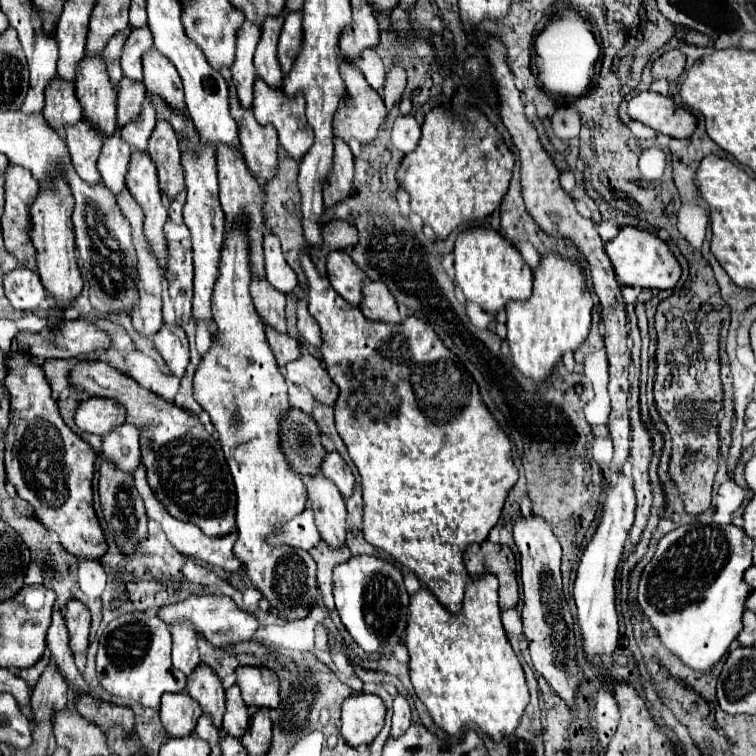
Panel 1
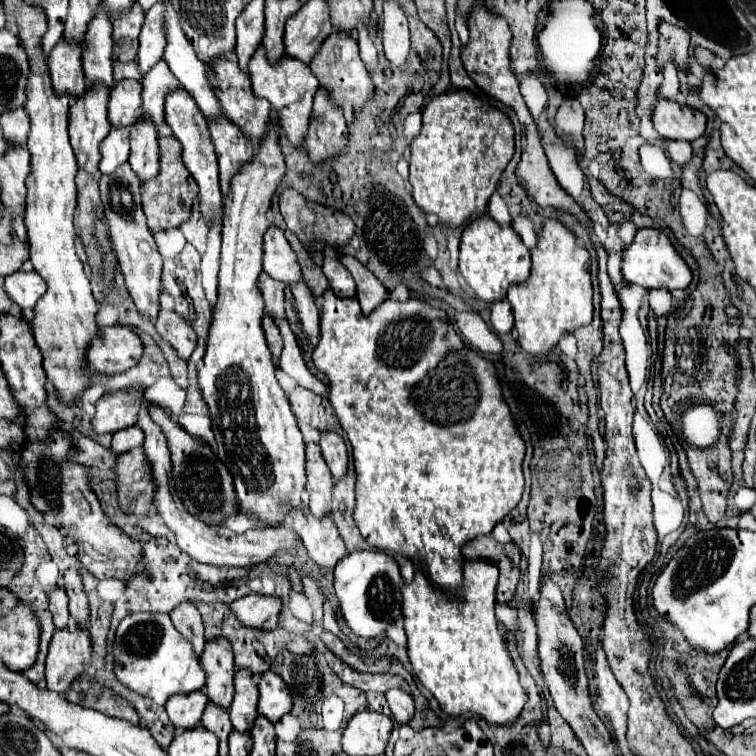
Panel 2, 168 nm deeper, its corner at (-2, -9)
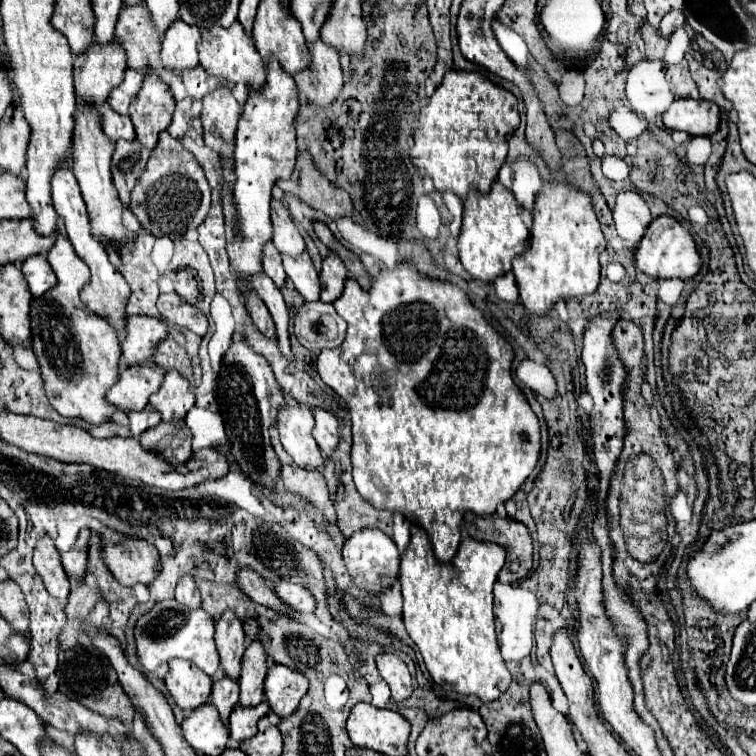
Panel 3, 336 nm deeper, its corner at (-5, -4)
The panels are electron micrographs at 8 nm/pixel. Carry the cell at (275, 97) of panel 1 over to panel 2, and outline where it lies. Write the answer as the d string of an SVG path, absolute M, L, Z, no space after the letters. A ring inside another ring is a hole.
M260 46L260 50L250 60L248 74L250 74L252 90L254 90L256 98L266 98L274 106L278 126L282 128L282 132L286 134L290 144L296 146L296 148L302 146L304 140L306 140L306 132L308 132L308 122L310 122L310 112L312 112L312 98L318 90L318 80L314 78L310 68L304 62L288 58L288 56L282 56L280 62L270 66L270 62L266 60L266 54Z

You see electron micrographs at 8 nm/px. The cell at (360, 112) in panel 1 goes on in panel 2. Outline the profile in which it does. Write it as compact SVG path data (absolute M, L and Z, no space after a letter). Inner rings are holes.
M332 32L320 46L314 60L310 62L310 70L318 78L320 86L328 92L330 100L340 108L348 102L348 104L352 104L354 110L360 110L368 100L374 98L374 84L360 60L358 42L346 34Z

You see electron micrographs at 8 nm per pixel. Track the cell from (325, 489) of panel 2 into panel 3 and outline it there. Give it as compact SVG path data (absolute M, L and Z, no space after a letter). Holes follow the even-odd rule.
M285 395L285 407L281 407L277 425L283 449L293 457L293 461L303 469L323 469L323 455L311 435L313 431L313 413L307 405L293 401Z

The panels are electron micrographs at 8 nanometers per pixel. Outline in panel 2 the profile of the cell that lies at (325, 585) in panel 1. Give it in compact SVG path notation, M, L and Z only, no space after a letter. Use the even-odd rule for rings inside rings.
M306 508L290 510L292 528L302 536L308 556L320 568L334 568L346 556L346 546L330 518L314 518Z

